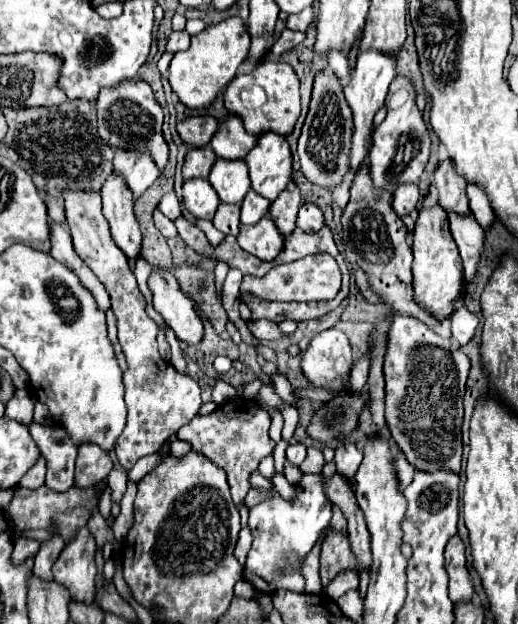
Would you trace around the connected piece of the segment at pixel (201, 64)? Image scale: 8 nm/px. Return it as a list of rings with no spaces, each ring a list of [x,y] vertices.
[[[232,16],[218,24],[204,28],[200,34],[192,36],[192,44],[188,50],[174,54],[170,62],[170,86],[178,94],[180,102],[192,110],[208,106],[220,90],[228,86],[228,82],[236,76],[238,66],[248,56],[250,34],[242,18]]]

